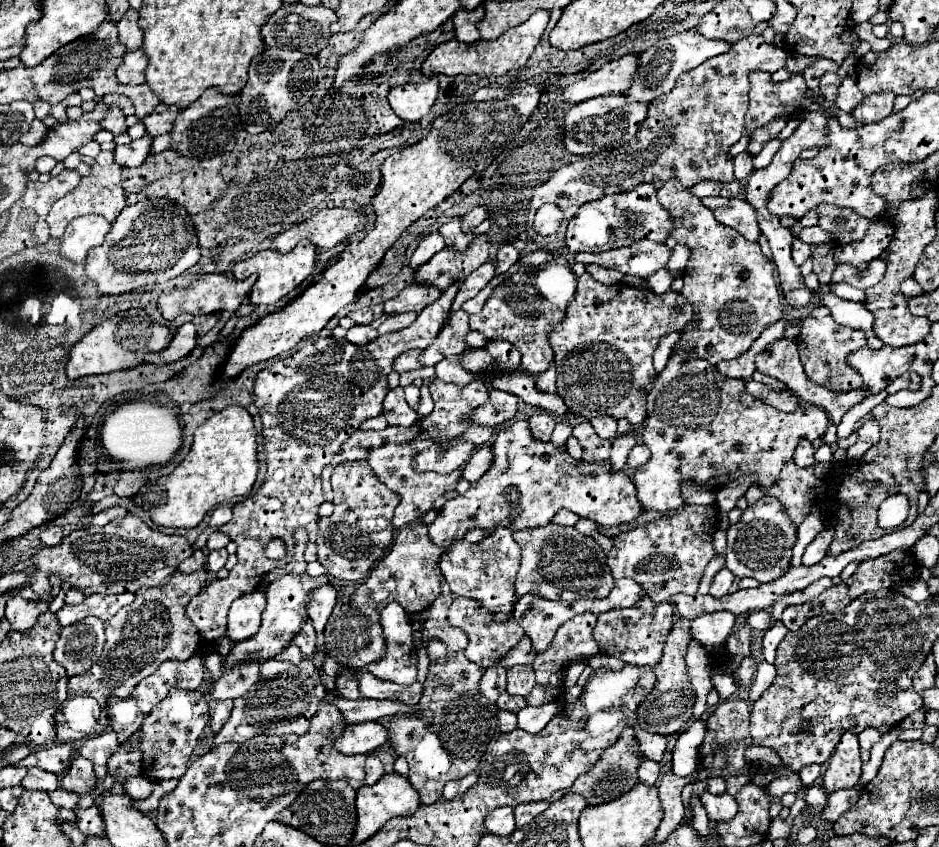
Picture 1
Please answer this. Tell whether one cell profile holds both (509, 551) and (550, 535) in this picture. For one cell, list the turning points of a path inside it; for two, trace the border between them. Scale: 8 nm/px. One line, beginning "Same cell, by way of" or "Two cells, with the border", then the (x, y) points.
Two cells, with the border (513, 531), (513, 538), (517, 541), (517, 544), (519, 544), (522, 550), (520, 568), (514, 583), (514, 603)

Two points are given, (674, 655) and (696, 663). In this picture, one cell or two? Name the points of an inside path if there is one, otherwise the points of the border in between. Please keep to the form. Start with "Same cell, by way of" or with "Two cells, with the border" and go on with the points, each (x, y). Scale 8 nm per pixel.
Two cells, with the border (691, 721), (693, 715), (693, 706), (695, 705), (697, 695), (695, 694), (693, 687), (691, 686), (690, 676), (687, 674), (686, 655), (692, 639)

